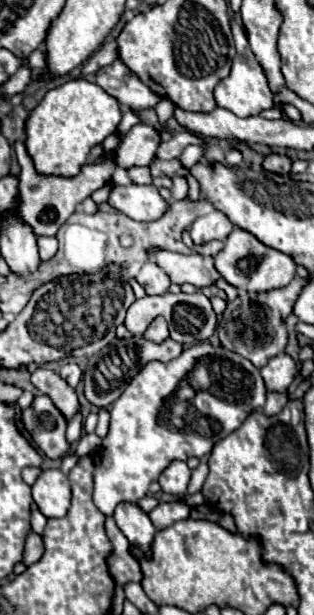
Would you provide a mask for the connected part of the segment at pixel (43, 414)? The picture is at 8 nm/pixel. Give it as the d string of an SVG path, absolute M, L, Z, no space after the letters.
M36 395L32 405L20 413L20 423L48 459L62 459L70 449L66 441L66 419L48 395Z

